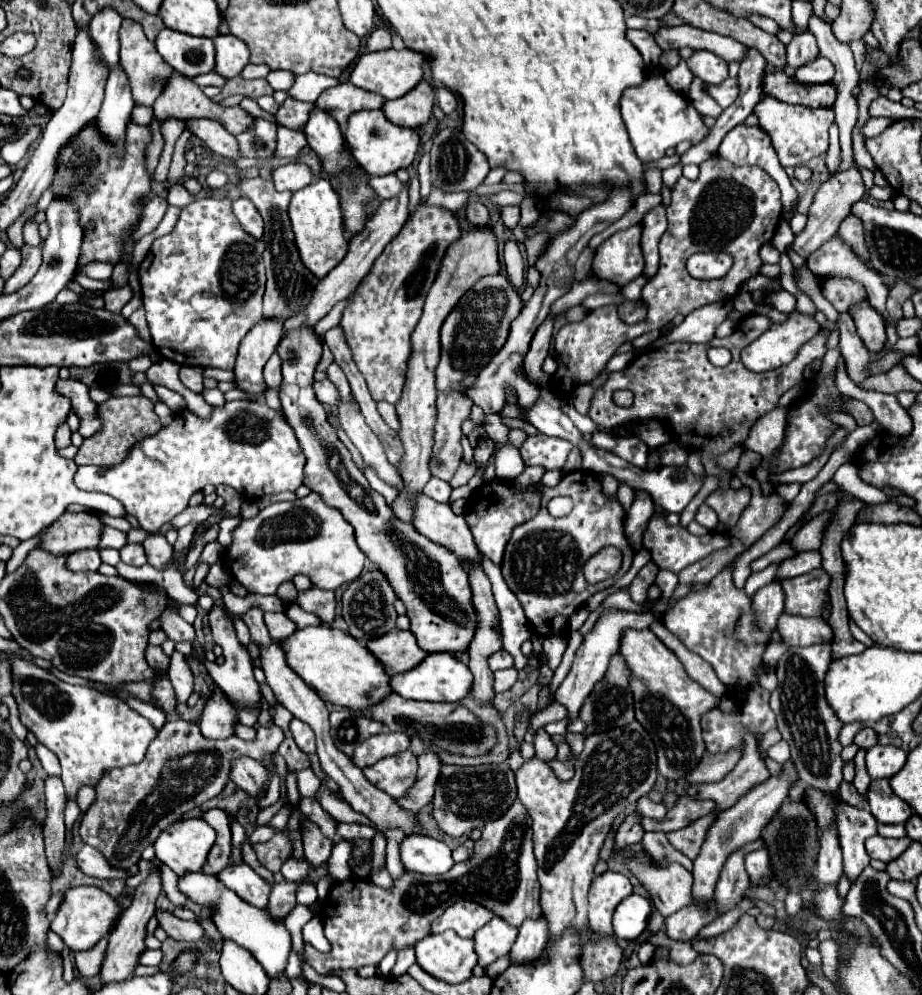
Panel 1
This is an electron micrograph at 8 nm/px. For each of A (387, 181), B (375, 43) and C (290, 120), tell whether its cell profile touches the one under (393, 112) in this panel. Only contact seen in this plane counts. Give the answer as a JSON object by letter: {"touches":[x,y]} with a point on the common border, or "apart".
{"A":"apart","B":"apart","C":"apart"}

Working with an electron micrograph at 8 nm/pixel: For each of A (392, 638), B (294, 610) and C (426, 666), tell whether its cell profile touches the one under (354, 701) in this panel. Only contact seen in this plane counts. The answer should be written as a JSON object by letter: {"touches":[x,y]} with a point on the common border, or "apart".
{"A":{"touches":[377,658]},"B":{"touches":[309,626]},"C":{"touches":[389,685]}}

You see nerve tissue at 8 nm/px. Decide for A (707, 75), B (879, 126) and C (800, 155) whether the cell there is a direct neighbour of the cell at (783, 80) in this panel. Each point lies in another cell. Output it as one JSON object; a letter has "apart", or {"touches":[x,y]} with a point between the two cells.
{"A":"apart","B":"apart","C":{"touches":[796,104]}}

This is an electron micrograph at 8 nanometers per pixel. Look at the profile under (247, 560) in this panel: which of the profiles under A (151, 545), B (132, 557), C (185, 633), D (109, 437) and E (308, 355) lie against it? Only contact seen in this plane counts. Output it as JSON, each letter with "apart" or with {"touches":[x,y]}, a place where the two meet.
{"A":"apart","B":"apart","C":"apart","D":"apart","E":{"touches":[343,518]}}

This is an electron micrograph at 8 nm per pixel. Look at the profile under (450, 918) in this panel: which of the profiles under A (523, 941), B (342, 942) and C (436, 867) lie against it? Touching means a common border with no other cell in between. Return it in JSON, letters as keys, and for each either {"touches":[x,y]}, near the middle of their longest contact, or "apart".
{"A":"apart","B":{"touches":[460,900]},"C":"apart"}

